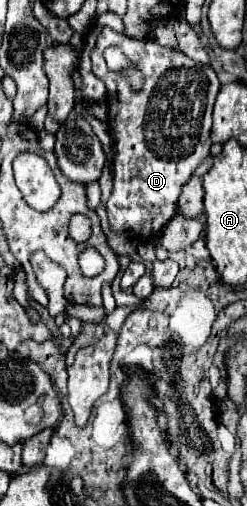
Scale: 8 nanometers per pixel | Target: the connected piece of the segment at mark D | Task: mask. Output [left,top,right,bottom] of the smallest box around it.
[92,27,220,241]

